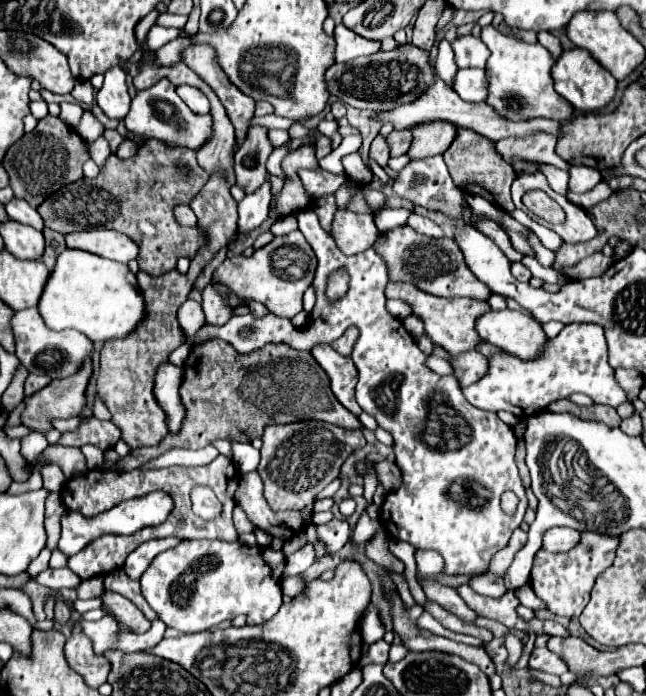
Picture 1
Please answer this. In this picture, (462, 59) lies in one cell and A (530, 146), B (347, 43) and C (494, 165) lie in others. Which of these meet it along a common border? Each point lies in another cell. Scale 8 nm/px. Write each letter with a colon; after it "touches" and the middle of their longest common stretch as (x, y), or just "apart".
A: apart
B: apart
C: apart

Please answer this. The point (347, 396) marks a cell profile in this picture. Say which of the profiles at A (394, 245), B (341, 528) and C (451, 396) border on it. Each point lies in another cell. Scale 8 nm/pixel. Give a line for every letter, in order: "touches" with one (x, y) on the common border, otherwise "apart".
A: apart
B: apart
C: touches (356, 384)

